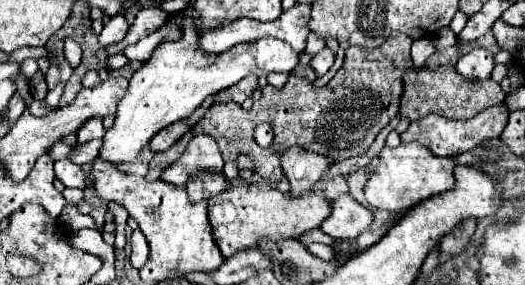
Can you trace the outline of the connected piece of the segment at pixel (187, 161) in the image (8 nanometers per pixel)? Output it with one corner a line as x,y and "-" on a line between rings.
200,133
190,139
186,151
178,157
178,161
174,161
170,167
164,169
162,179
166,183
174,183
174,185
184,187
186,179
192,171
198,171
198,169
222,171
222,167
224,167
224,159
218,149
216,139

